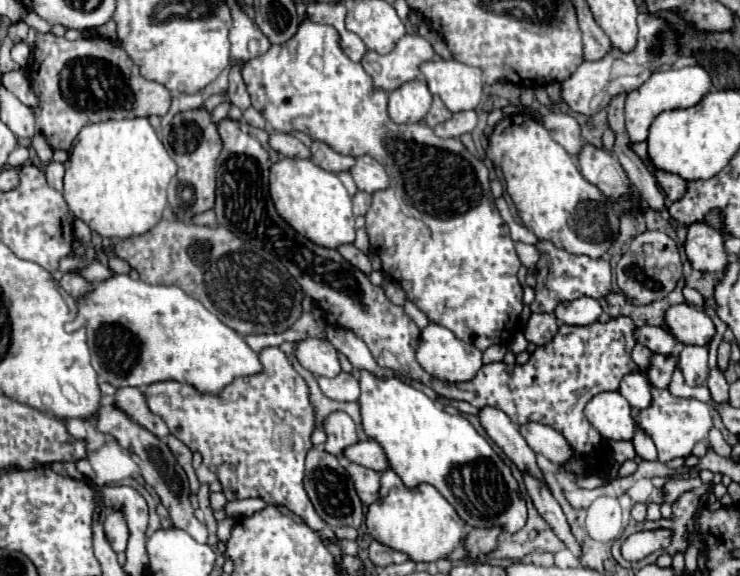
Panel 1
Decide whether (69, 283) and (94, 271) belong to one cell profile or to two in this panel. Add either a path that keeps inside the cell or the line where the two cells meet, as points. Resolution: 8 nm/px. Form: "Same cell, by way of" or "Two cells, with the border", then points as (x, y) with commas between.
Two cells, with the border (73, 271), (73, 273), (79, 274), (82, 278), (85, 278), (89, 283), (91, 283), (91, 285), (93, 285)

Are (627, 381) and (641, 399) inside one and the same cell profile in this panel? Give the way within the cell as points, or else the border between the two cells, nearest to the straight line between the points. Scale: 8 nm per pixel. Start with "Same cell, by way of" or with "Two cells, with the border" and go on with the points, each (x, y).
Same cell, by way of (641, 395)

